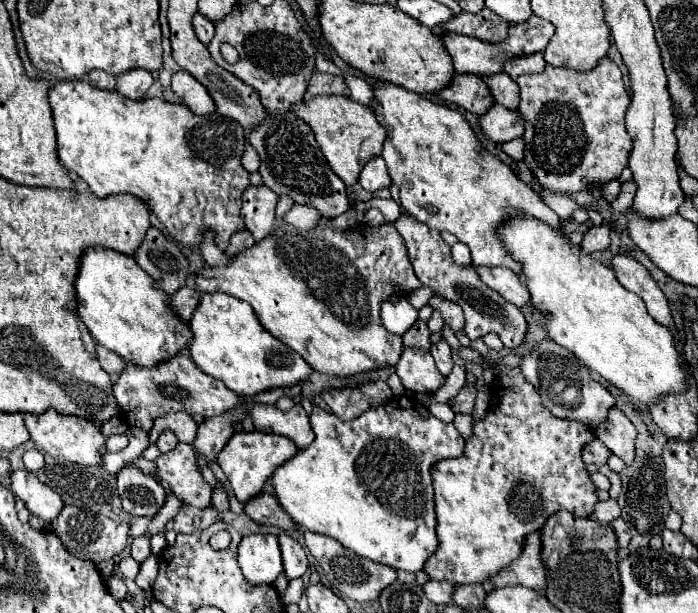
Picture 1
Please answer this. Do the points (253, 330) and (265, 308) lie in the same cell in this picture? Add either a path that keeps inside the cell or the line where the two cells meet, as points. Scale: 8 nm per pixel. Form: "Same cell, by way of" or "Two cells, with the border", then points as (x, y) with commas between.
Two cells, with the border (228, 294), (238, 300), (248, 302), (254, 309), (262, 326), (272, 336), (275, 336), (286, 346), (290, 347)

